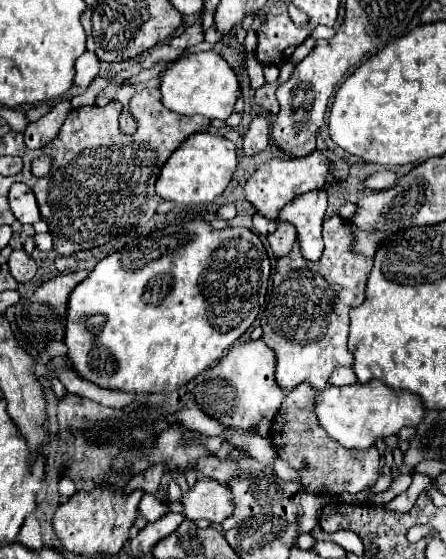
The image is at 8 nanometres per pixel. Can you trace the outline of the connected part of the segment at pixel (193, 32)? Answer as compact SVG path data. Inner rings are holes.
M198 17L198 21L192 25L192 27L188 27L182 35L178 35L178 37L172 37L168 43L172 45L172 47L192 47L192 45L198 45L198 43L202 43L204 41L204 29L202 29L202 17Z

